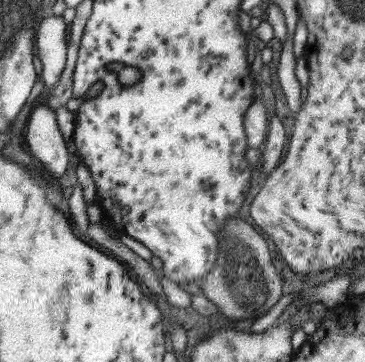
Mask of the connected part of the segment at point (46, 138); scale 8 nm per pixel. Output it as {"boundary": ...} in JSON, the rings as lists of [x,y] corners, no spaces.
{"boundary":[[[46,104],[31,109],[21,140],[48,177],[60,177],[68,165],[65,141],[56,123],[55,111]]]}

